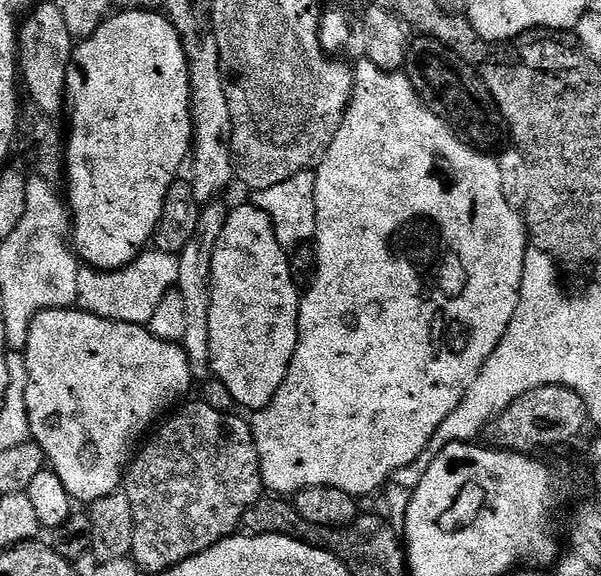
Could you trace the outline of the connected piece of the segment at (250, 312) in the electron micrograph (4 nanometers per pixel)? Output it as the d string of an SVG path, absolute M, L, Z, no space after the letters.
M251 202L233 207L226 218L222 238L212 255L212 301L210 302L210 358L215 379L230 390L241 408L259 410L278 394L300 337L301 293L292 281L289 253L278 242L274 226L262 209Z

